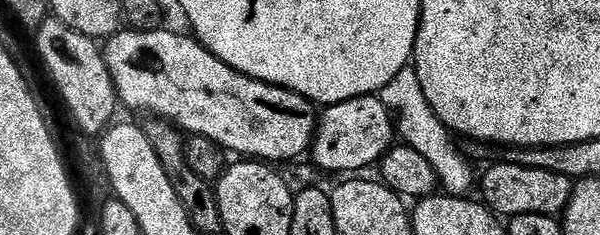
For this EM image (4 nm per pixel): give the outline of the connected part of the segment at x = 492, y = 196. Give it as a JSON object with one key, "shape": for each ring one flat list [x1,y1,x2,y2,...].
{"shape":[[489,164,484,173,484,182,479,182,478,189,484,192,483,204,501,218,509,219,518,215,538,215,556,217,563,214,572,197,574,182,566,175,554,175,550,171,538,171,521,165]]}

